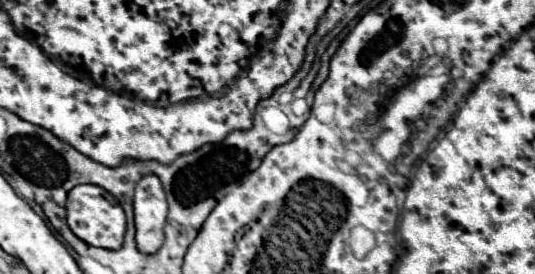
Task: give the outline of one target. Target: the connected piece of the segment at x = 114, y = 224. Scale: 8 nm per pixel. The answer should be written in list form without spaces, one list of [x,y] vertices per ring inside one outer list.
[[[95,184],[75,186],[67,196],[67,224],[77,238],[87,242],[89,246],[119,250],[123,244],[123,236],[127,230],[127,220],[121,204],[113,194]]]

